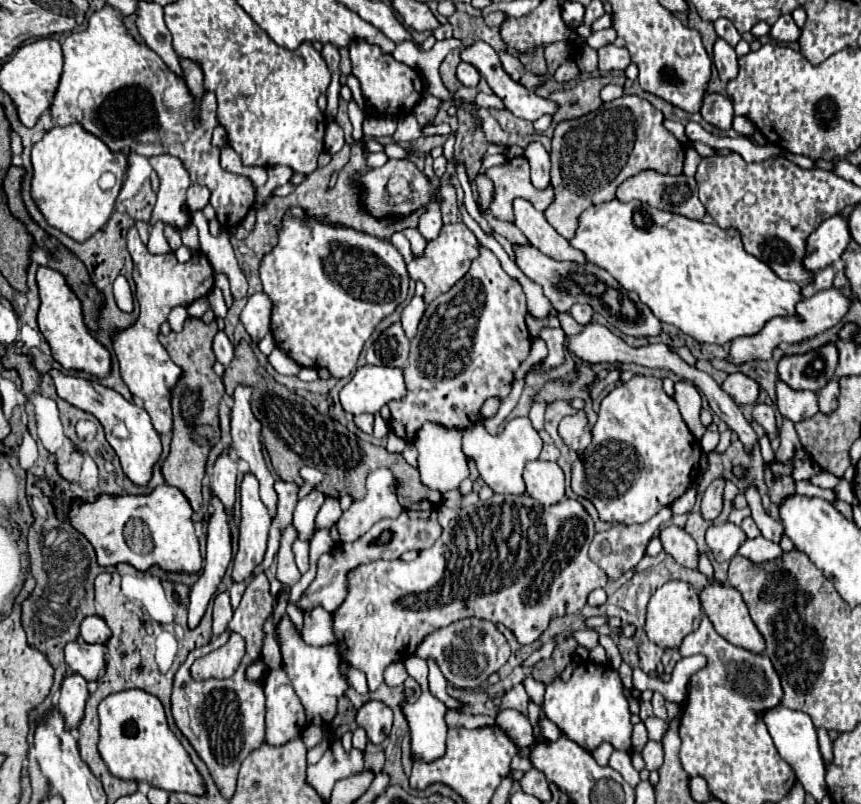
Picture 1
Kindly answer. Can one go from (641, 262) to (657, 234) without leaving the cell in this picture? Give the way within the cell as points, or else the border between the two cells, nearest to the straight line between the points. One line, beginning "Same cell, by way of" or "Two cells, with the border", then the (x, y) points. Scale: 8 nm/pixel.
Same cell, by way of (650, 264)

